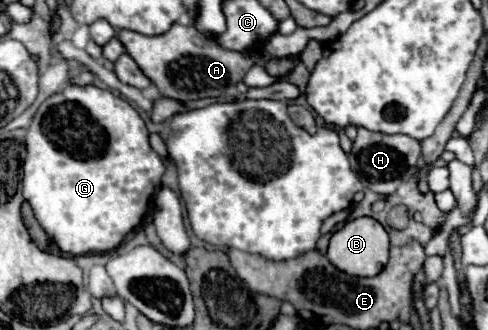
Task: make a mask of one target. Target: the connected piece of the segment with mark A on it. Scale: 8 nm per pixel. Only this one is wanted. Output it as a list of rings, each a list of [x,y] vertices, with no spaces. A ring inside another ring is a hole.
[[[173,24],[167,34],[143,36],[131,30],[119,30],[117,40],[121,40],[125,52],[137,62],[145,76],[157,86],[163,98],[191,102],[201,98],[219,98],[227,94],[253,66],[247,52],[221,48],[217,42],[205,38],[195,26]]]

